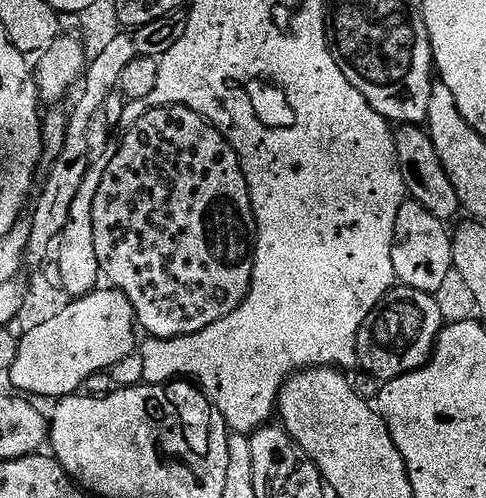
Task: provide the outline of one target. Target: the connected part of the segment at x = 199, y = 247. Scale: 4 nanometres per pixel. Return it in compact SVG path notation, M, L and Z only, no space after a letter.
M155 106L144 111L146 114L130 128L125 139L120 139L114 158L103 172L99 190L95 192L93 208L95 255L98 256L100 273L110 278L112 285L129 297L133 306L135 322L146 335L154 338L178 338L194 334L219 320L223 320L245 298L253 279L253 251L255 249L255 223L253 205L247 188L241 160L225 138L211 123L206 122L185 106Z

